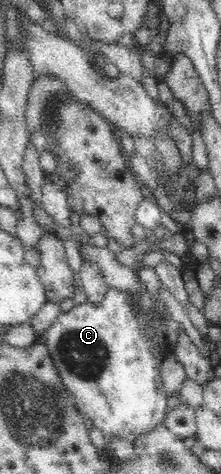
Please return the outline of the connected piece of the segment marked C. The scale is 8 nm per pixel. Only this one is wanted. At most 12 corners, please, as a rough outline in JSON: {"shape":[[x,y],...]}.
{"shape":[[129,294],[43,335],[79,413],[133,442],[163,424],[161,350]]}

